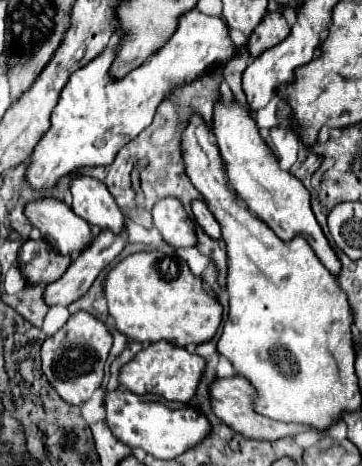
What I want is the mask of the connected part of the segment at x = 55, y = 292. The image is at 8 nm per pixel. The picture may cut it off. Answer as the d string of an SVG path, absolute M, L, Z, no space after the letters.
M110 230L100 232L94 242L90 244L90 250L84 250L78 258L74 258L74 262L68 266L68 270L64 272L62 278L58 278L56 282L48 284L48 288L44 290L44 302L48 306L70 306L74 300L78 300L80 296L84 296L88 292L88 288L92 286L92 282L98 278L98 274L122 252L122 248L128 242L128 234L122 232L120 236L110 234Z

